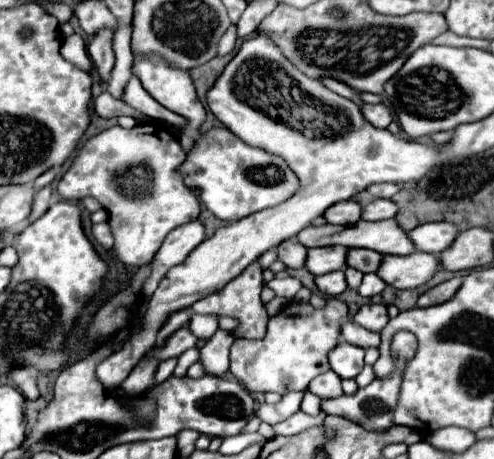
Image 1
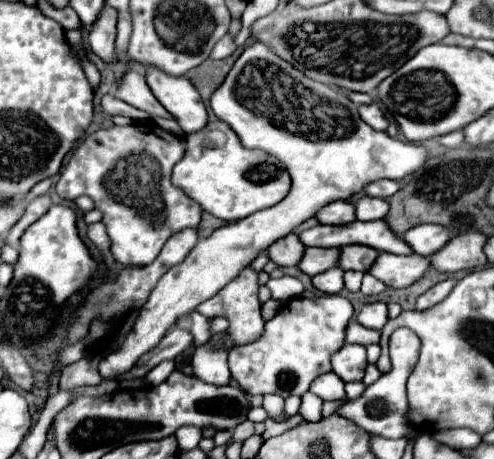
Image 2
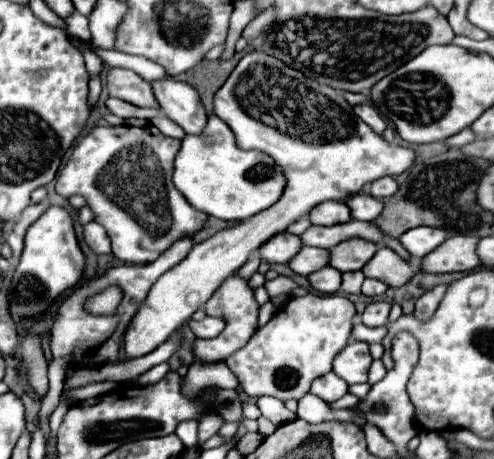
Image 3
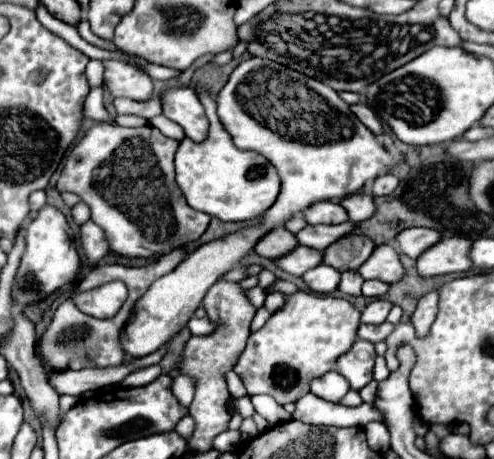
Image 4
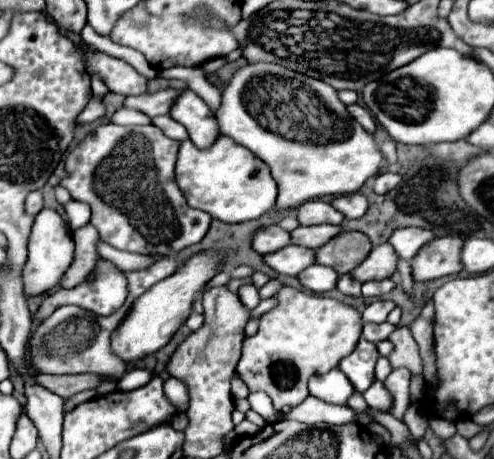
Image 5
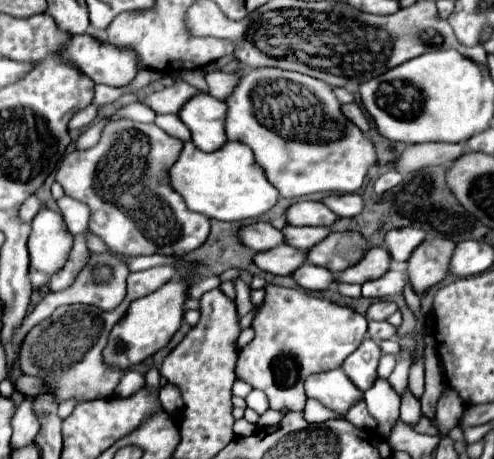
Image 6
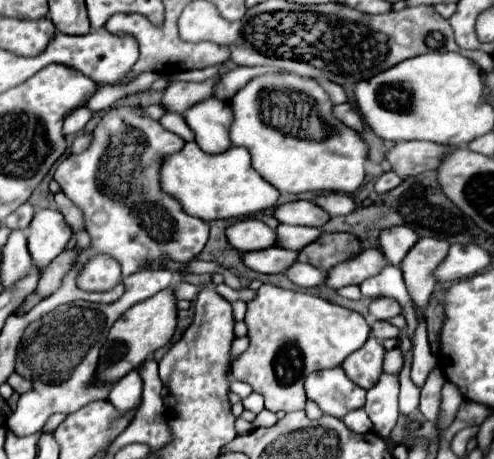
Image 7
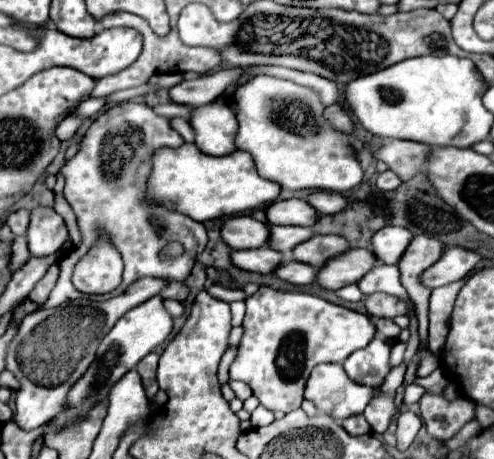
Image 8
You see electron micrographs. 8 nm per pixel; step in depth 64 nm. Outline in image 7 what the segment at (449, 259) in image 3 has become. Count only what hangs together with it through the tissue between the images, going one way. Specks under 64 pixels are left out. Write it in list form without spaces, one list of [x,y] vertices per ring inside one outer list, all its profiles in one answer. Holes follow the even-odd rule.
[[[420,238],[412,248],[412,252],[402,262],[408,294],[420,308],[428,304],[428,298],[434,292],[434,286],[438,282],[434,276],[434,270],[446,258],[448,248],[450,248],[448,240]]]

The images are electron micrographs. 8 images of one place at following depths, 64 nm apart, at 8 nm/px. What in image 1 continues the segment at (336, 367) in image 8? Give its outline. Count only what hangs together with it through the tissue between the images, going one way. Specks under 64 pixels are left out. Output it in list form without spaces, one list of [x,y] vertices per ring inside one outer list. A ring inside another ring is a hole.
[[[332,370],[316,376],[316,378],[310,382],[308,390],[310,390],[312,394],[324,398],[324,400],[326,400],[326,398],[338,398],[338,396],[344,394],[344,392],[342,392],[342,386],[340,386],[340,378],[338,378]]]

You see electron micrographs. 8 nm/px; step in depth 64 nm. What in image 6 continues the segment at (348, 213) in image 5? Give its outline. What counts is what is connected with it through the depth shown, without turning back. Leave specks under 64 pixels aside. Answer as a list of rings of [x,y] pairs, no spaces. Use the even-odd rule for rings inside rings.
[[[334,194],[334,196],[326,196],[322,200],[328,208],[332,208],[332,212],[336,212],[340,218],[352,218],[358,216],[364,208],[362,196],[360,194]]]

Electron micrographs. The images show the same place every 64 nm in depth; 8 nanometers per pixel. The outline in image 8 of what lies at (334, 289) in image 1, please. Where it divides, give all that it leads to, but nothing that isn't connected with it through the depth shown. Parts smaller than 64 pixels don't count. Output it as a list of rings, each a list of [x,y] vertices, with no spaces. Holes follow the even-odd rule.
[[[284,260],[284,264],[280,264],[280,268],[276,270],[276,274],[290,282],[290,284],[296,284],[296,286],[306,286],[306,284],[312,284],[316,282],[316,268],[304,264],[304,262],[296,262],[296,260]]]

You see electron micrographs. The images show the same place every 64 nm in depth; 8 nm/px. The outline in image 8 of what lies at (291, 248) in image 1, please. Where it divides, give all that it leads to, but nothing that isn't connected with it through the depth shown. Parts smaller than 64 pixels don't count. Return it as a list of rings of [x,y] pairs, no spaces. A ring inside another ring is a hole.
[[[232,216],[222,226],[222,238],[232,250],[248,250],[266,246],[270,228],[252,216]]]

